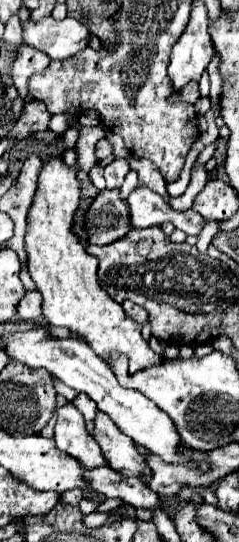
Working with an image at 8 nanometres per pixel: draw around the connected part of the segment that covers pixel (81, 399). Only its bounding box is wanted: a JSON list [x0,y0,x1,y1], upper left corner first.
[72,394,96,434]

